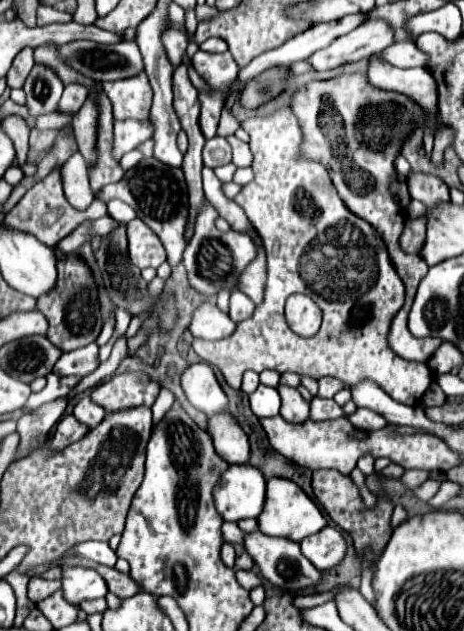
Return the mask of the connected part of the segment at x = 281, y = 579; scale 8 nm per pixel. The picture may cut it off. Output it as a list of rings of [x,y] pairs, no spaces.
[[[257,530],[245,536],[245,550],[253,558],[253,562],[259,566],[263,578],[267,578],[271,584],[279,588],[311,588],[321,578],[321,572],[301,554],[299,544],[293,540],[265,536],[263,532]]]

